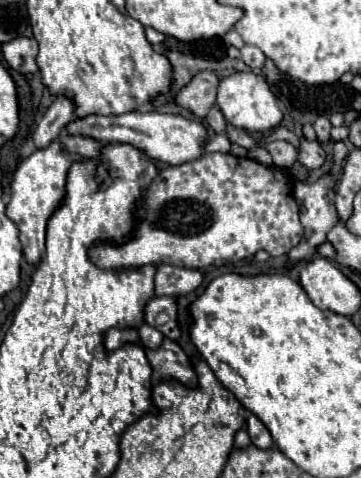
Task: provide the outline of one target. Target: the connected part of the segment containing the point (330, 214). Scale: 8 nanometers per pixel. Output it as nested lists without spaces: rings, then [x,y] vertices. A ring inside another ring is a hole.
[[[331,166],[331,170],[321,176],[313,186],[297,186],[295,200],[301,212],[301,224],[305,236],[297,248],[289,252],[289,260],[297,262],[315,254],[315,248],[325,242],[327,232],[339,220],[335,210],[335,182],[341,174],[341,166]]]

